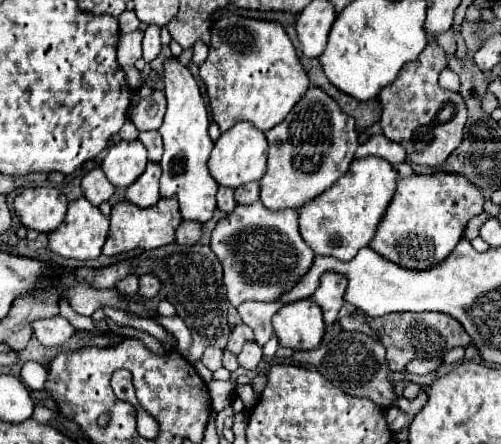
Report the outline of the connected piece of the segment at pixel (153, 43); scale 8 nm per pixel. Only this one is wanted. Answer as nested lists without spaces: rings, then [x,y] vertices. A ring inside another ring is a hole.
[[[148,26],[144,30],[144,40],[142,40],[142,50],[144,50],[144,60],[146,62],[152,62],[158,54],[160,54],[160,28],[154,28],[154,26]]]

